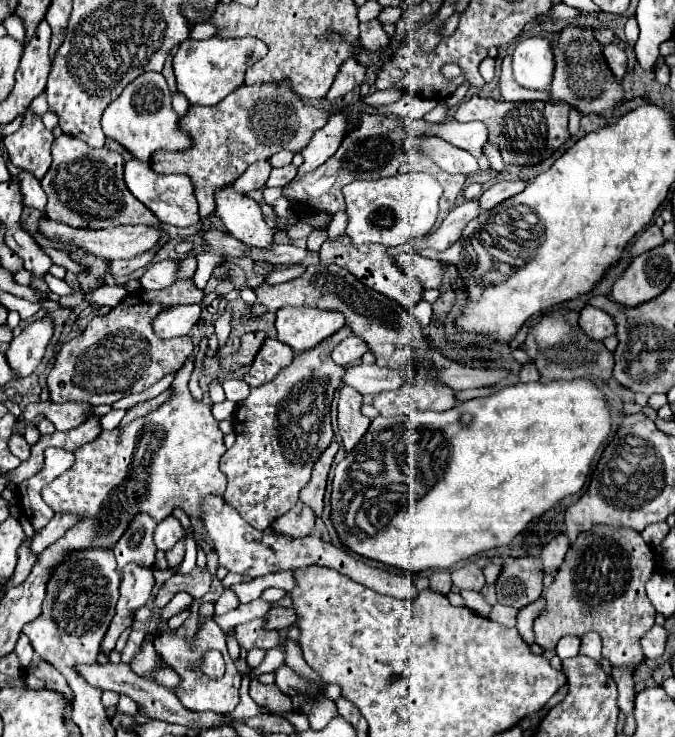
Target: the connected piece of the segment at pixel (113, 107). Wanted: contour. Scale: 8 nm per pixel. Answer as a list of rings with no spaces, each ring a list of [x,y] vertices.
[[[148,71],[136,77],[126,89],[114,99],[102,113],[102,129],[106,137],[124,145],[136,159],[148,161],[150,155],[158,149],[180,151],[186,149],[190,141],[188,135],[178,131],[178,117],[170,105],[170,91],[162,73]]]

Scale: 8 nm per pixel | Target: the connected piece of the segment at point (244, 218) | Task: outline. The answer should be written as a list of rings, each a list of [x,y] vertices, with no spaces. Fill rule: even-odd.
[[[234,185],[220,187],[214,193],[214,203],[216,215],[236,239],[252,247],[268,247],[272,243],[274,229],[266,225],[260,205],[248,195],[236,191]]]

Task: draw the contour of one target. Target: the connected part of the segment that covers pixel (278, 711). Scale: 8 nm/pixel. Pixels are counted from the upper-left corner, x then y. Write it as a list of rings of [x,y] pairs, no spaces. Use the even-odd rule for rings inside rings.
[[[254,673],[249,687],[251,698],[264,709],[268,709],[274,715],[284,715],[292,711],[292,701],[286,693],[282,693],[276,685],[264,685],[258,681],[258,675]]]

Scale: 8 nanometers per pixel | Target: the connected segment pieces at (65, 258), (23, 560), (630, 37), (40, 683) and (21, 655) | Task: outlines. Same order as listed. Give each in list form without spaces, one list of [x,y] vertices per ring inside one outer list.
[[[53,247],[41,248],[49,255],[53,264],[66,267],[66,269],[68,269],[68,271],[72,271],[72,273],[74,273],[74,271],[78,271],[78,269],[86,269],[86,267],[82,267],[82,265],[74,263],[74,261],[66,253],[59,249]]]
[[[24,539],[24,543],[18,549],[18,565],[16,565],[16,571],[14,571],[14,577],[12,577],[12,585],[18,585],[26,579],[26,575],[30,573],[34,561],[36,561],[36,555],[32,555],[28,551],[28,539]]]
[[[634,16],[628,18],[625,25],[625,35],[628,44],[633,48],[639,35],[639,28]]]
[[[38,661],[34,663],[24,679],[26,687],[30,689],[56,689],[60,693],[64,693],[68,699],[72,699],[72,691],[68,689],[68,683],[64,681],[62,673],[58,669],[52,669],[48,665],[48,661]]]
[[[24,633],[20,635],[20,639],[18,639],[18,643],[16,643],[16,655],[18,655],[18,659],[20,659],[20,665],[26,669],[26,667],[30,667],[30,663],[32,663],[32,659],[34,659],[34,649],[32,649],[32,645],[30,645],[30,641],[28,641],[28,637],[24,637]]]

